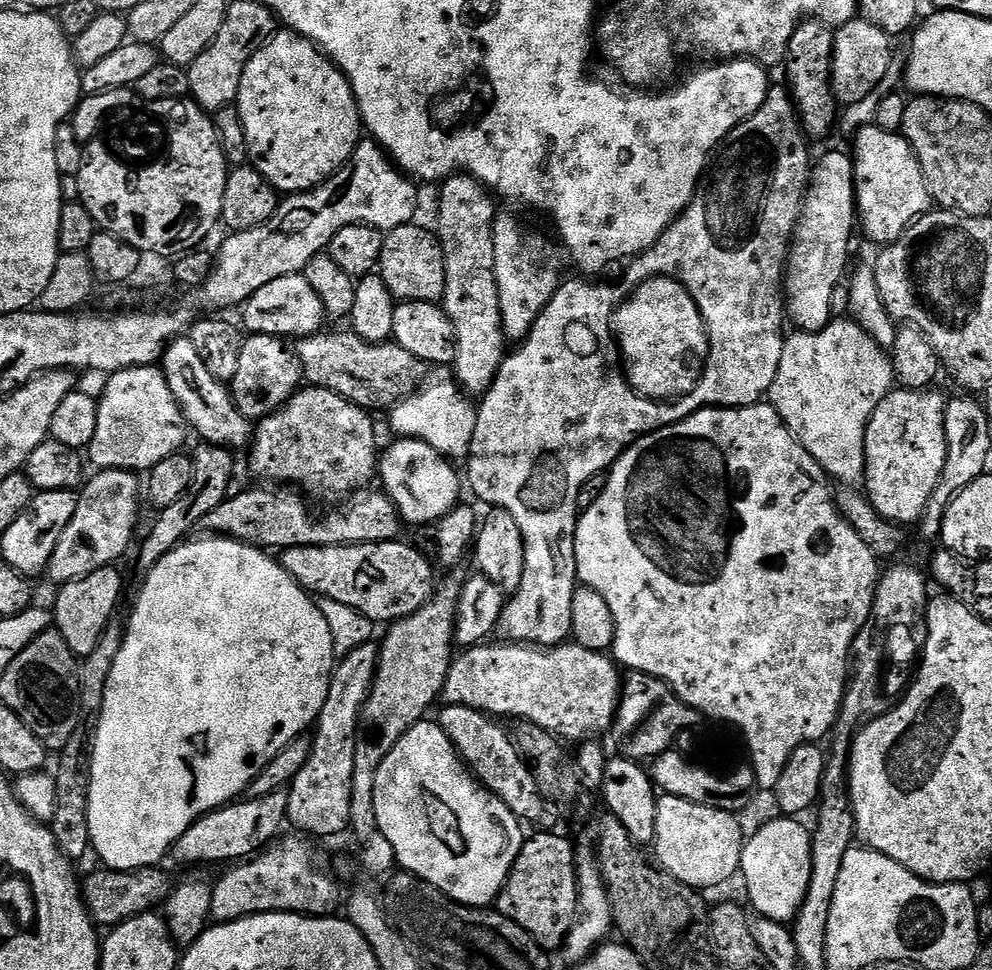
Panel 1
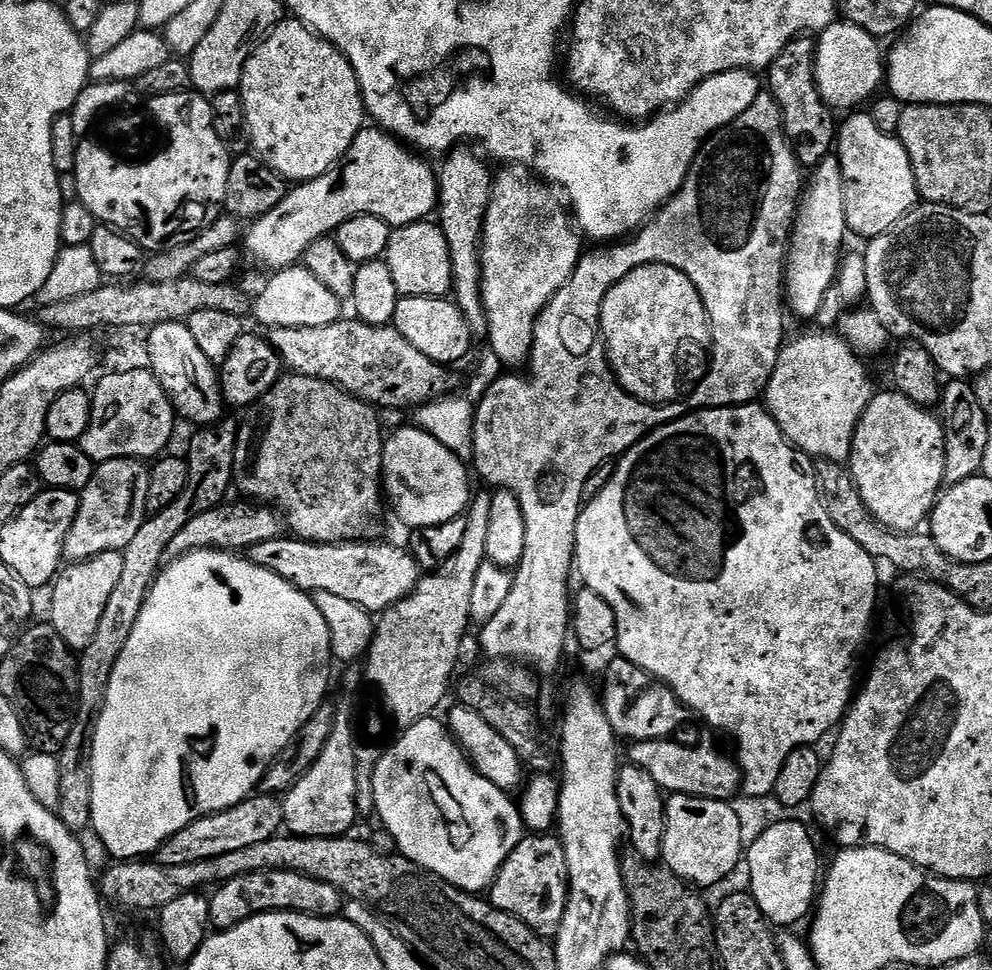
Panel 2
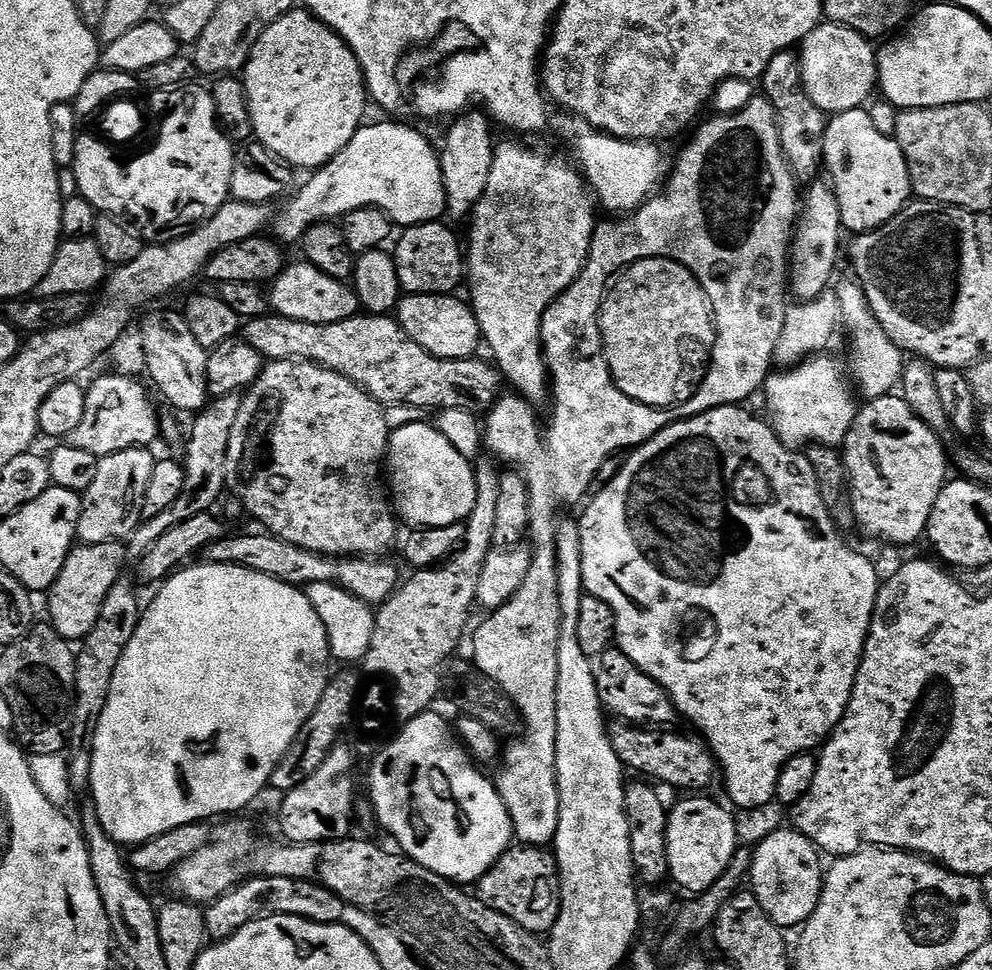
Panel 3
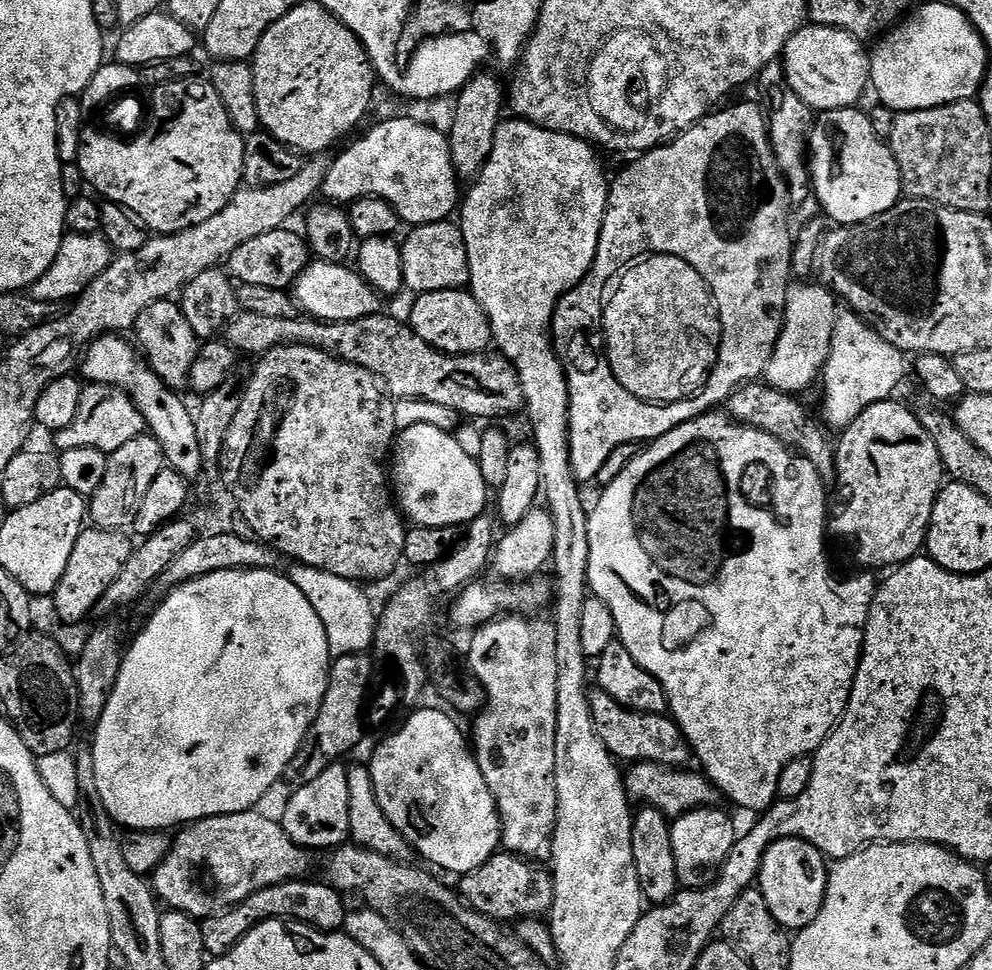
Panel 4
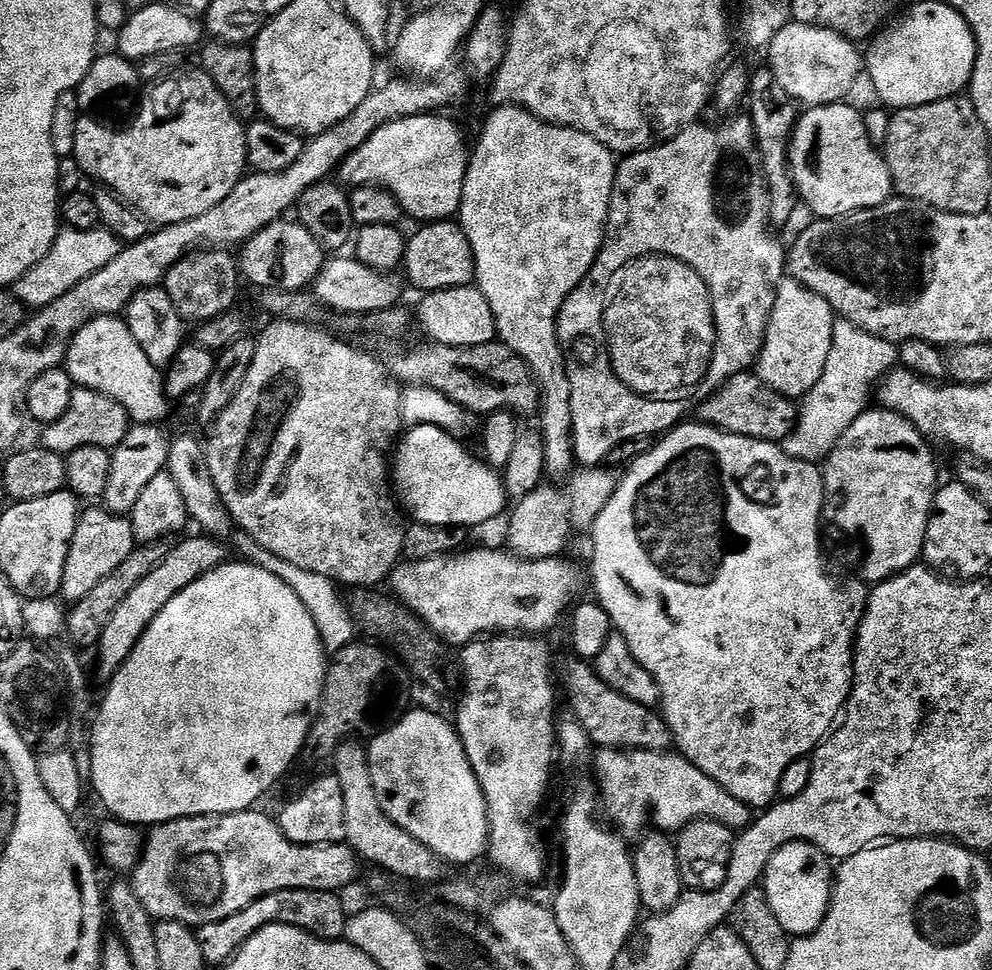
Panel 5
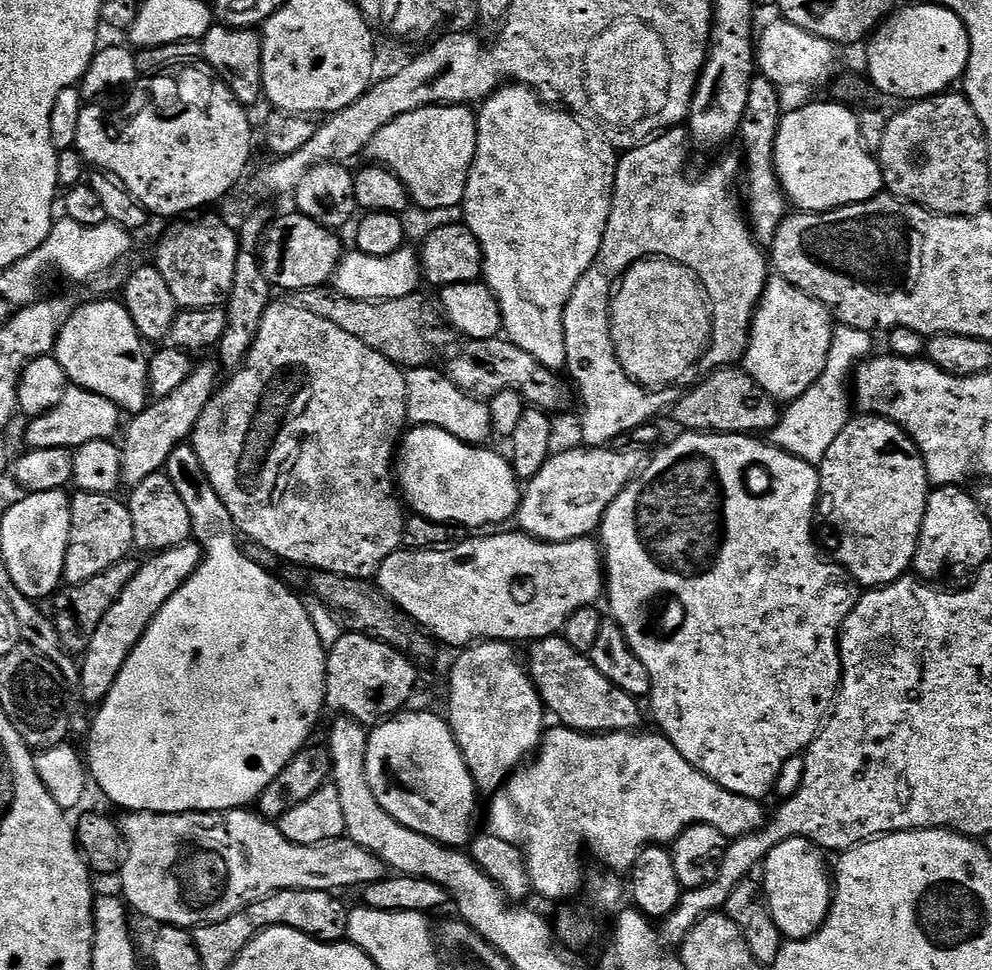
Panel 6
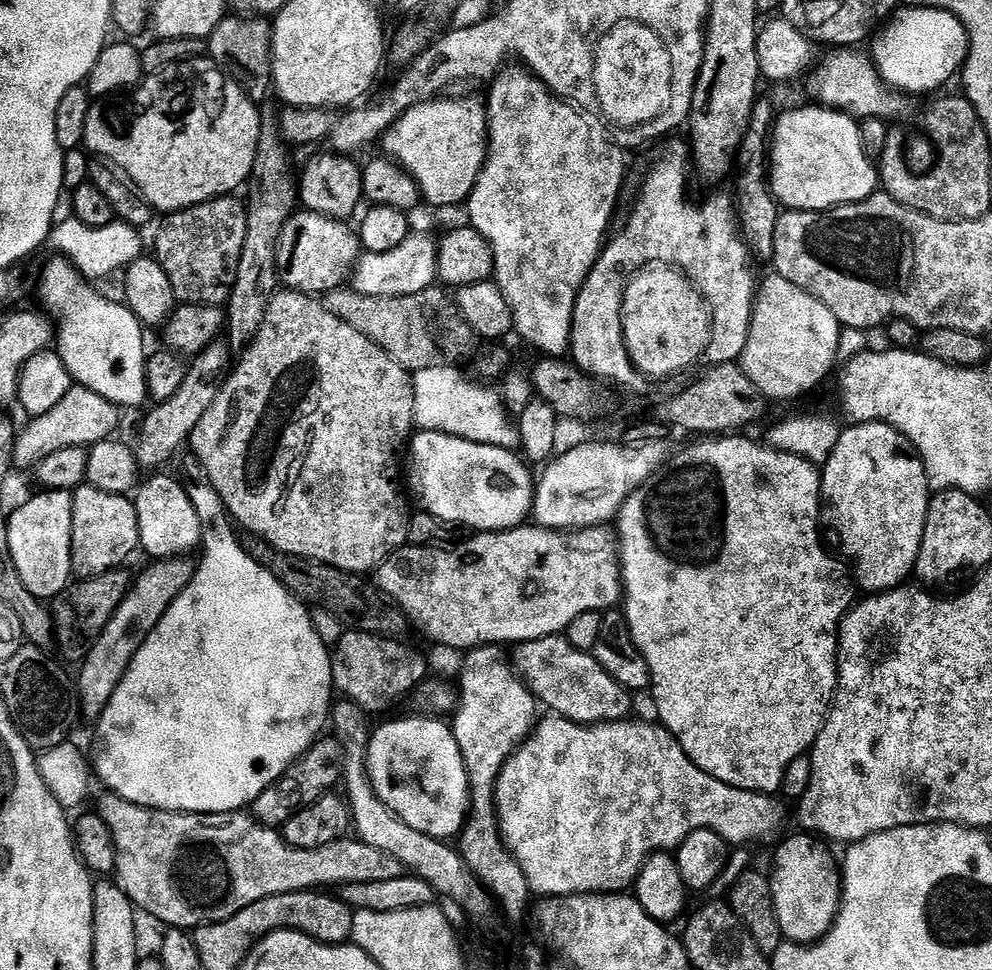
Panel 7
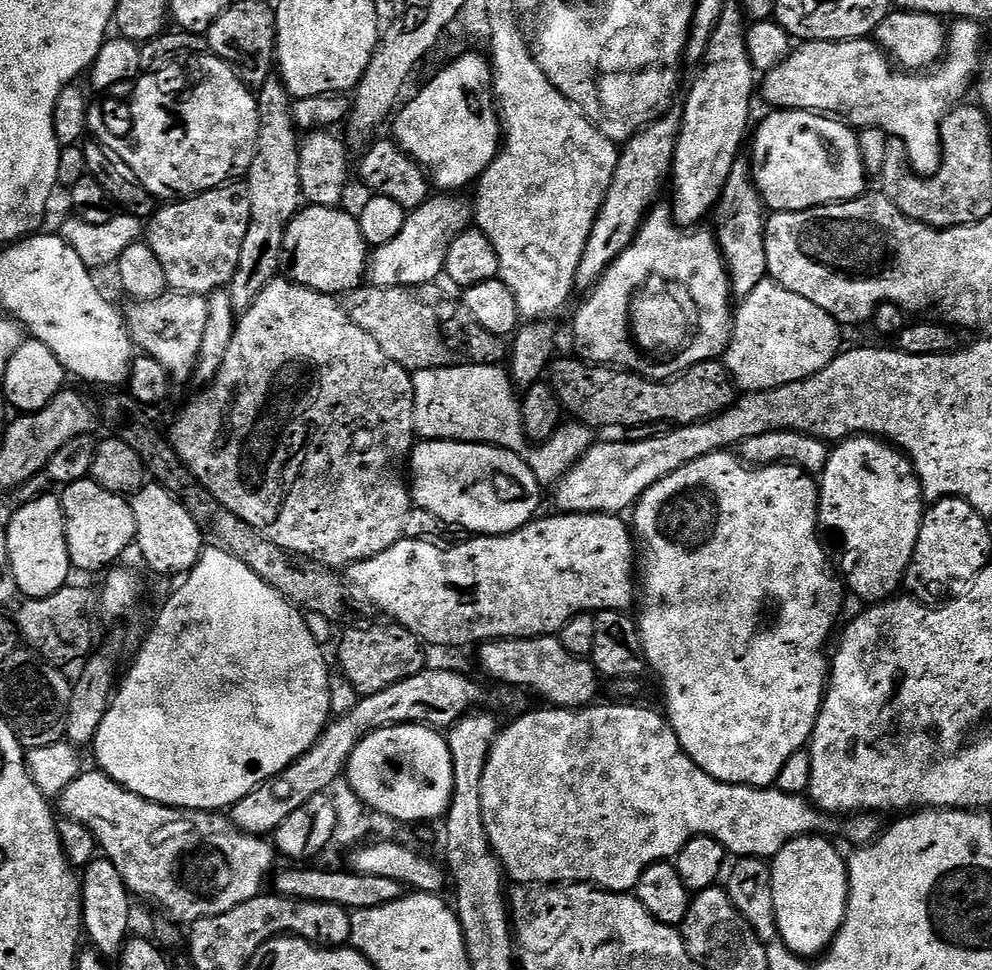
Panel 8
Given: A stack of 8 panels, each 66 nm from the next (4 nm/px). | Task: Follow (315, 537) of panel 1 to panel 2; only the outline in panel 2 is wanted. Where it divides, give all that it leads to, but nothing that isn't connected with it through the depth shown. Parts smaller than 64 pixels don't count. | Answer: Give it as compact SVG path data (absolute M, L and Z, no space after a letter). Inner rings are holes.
M225 502L218 505L214 510L206 510L206 514L198 514L198 518L186 522L186 527L182 529L171 540L170 546L166 546L165 561L171 562L181 560L192 552L207 552L209 550L219 550L229 554L239 553L241 550L247 550L258 542L270 542L270 538L278 538L282 534L282 520L271 507L265 506L259 502L244 502L248 504L231 504Z

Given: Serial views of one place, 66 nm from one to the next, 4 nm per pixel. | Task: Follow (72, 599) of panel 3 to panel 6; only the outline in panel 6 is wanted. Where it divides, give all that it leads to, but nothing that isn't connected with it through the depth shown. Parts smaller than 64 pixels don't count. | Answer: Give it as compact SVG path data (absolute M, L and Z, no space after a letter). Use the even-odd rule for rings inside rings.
M77 491L72 496L72 525L70 526L70 542L66 554L66 566L64 567L64 580L69 585L81 584L114 566L119 560L129 559L133 551L136 539L134 538L134 518L130 518L130 510L123 499L115 495L90 494Z

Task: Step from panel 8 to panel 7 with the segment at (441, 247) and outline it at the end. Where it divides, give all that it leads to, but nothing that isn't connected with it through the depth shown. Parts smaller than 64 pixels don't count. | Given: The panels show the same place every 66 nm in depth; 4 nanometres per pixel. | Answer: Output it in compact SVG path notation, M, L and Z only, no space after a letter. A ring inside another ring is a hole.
M426 233L409 234L402 246L394 246L394 250L385 252L364 252L361 255L351 277L351 287L362 294L370 294L378 298L394 298L402 294L418 294L418 290L426 290L437 283L436 250L438 244Z

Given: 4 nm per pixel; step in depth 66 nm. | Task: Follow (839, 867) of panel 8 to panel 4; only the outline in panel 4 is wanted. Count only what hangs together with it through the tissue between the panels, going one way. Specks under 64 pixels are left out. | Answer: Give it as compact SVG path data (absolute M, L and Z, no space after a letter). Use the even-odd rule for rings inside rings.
M779 840L766 850L760 863L758 887L770 906L770 914L786 929L799 930L810 926L824 905L828 889L829 861L823 852L806 840Z

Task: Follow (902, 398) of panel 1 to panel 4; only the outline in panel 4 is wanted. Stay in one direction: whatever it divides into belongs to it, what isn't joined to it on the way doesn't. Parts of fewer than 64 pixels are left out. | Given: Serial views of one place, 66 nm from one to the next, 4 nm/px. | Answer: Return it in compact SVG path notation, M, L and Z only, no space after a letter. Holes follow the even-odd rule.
M895 399L869 406L853 424L839 433L836 444L836 483L830 496L830 528L856 547L861 569L888 568L905 564L925 547L934 502L946 483L934 438L926 434L915 411Z

